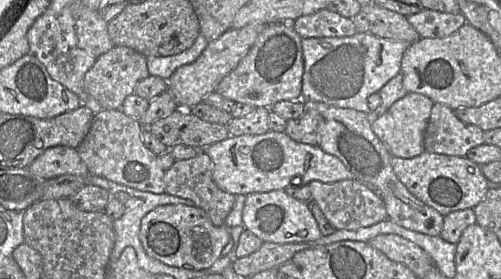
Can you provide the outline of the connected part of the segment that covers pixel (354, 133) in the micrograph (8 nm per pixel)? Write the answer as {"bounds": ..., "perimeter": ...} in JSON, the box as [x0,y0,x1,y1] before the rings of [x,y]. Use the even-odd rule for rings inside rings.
{"bounds":[304,101,444,236],"perimeter":[[[304,101],[304,103],[306,104],[306,109],[313,109],[319,115],[319,147],[325,153],[337,157],[351,172],[355,180],[367,186],[382,199],[387,210],[388,220],[408,230],[429,236],[440,235],[443,228],[444,216],[415,197],[397,178],[391,166],[393,156],[385,144],[372,131],[371,123],[366,113],[348,108],[338,108],[321,102]]]}

